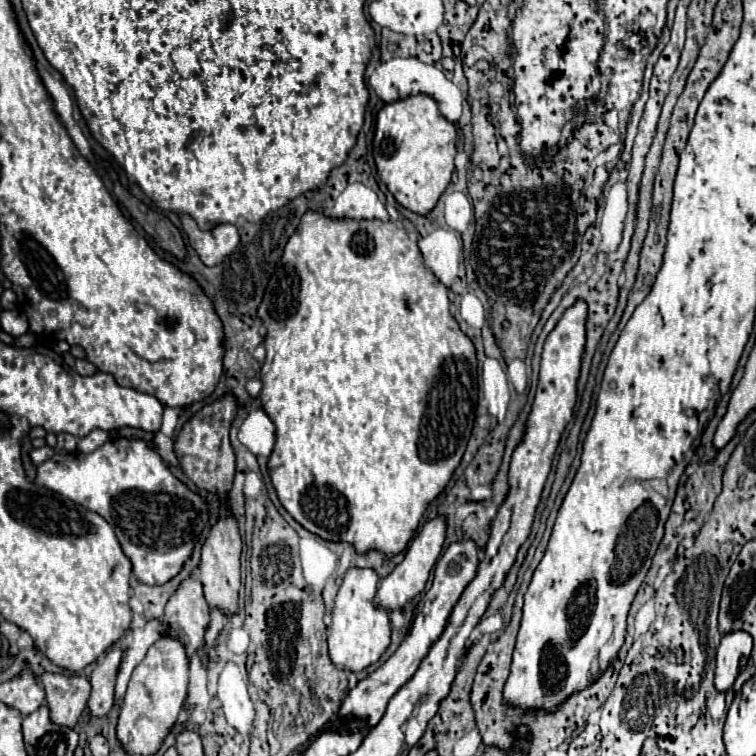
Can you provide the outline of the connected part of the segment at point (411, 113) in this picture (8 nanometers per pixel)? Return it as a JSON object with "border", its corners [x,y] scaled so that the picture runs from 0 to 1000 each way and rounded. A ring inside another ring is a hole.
{"border":[[[542,127],[505,140],[497,156],[495,214],[503,238],[524,267],[542,280],[566,283],[598,238],[603,204],[603,169],[585,156],[579,138],[563,127]]]}

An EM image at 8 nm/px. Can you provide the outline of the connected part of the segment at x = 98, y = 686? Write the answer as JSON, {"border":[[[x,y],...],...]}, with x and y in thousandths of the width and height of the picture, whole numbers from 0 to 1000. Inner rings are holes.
{"border":[[[148,854],[119,894],[122,915],[116,923],[116,937],[122,947],[140,947],[151,931],[151,905],[161,865],[164,860],[159,854]]]}

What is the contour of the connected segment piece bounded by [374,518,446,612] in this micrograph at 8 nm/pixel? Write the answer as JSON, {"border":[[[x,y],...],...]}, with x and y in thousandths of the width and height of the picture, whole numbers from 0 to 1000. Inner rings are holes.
{"border":[[[574,685],[569,690],[563,690],[558,696],[558,701],[550,706],[550,712],[542,717],[534,741],[521,751],[521,757],[516,757],[516,762],[511,762],[503,775],[500,783],[495,788],[495,802],[497,804],[508,804],[513,810],[534,804],[548,788],[553,788],[569,762],[569,754],[574,751],[582,730],[585,730],[585,720],[587,720],[587,709],[590,709],[590,688],[587,685]]]}

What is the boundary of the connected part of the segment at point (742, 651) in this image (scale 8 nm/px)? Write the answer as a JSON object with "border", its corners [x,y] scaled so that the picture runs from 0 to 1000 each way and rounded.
{"border":[[[966,836],[955,844],[947,865],[947,913],[963,915],[979,892],[979,876],[992,868],[995,844],[987,836]]]}

